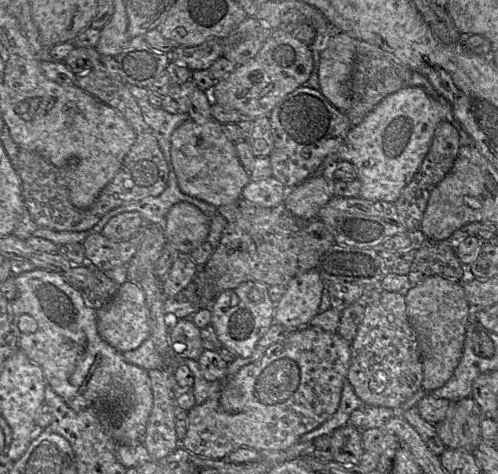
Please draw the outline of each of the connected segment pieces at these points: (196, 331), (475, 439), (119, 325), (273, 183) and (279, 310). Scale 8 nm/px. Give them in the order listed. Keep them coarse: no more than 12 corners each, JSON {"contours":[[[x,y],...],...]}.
{"contours":[[[190,318],[169,327],[178,358],[198,360],[204,351],[200,329]],[[472,397],[453,402],[436,432],[446,448],[473,453],[481,411]],[[127,280],[96,310],[100,337],[120,353],[150,337],[144,290]],[[274,176],[251,180],[242,198],[261,207],[283,203],[286,187]],[[316,269],[294,277],[275,304],[274,322],[304,328],[326,283]]]}

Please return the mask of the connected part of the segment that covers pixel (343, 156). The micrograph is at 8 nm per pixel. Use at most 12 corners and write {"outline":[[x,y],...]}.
{"outline":[[417,86],[383,99],[318,174],[351,162],[360,198],[394,203],[445,108]]}

